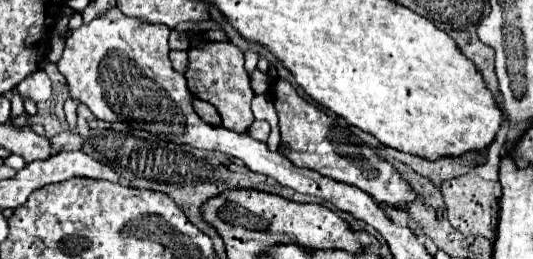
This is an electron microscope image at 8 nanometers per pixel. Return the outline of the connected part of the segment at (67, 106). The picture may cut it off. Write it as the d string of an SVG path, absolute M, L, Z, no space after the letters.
M68 98L64 103L64 113L69 124L69 129L73 130L76 127L77 115L76 110L80 102L77 100L72 100Z

